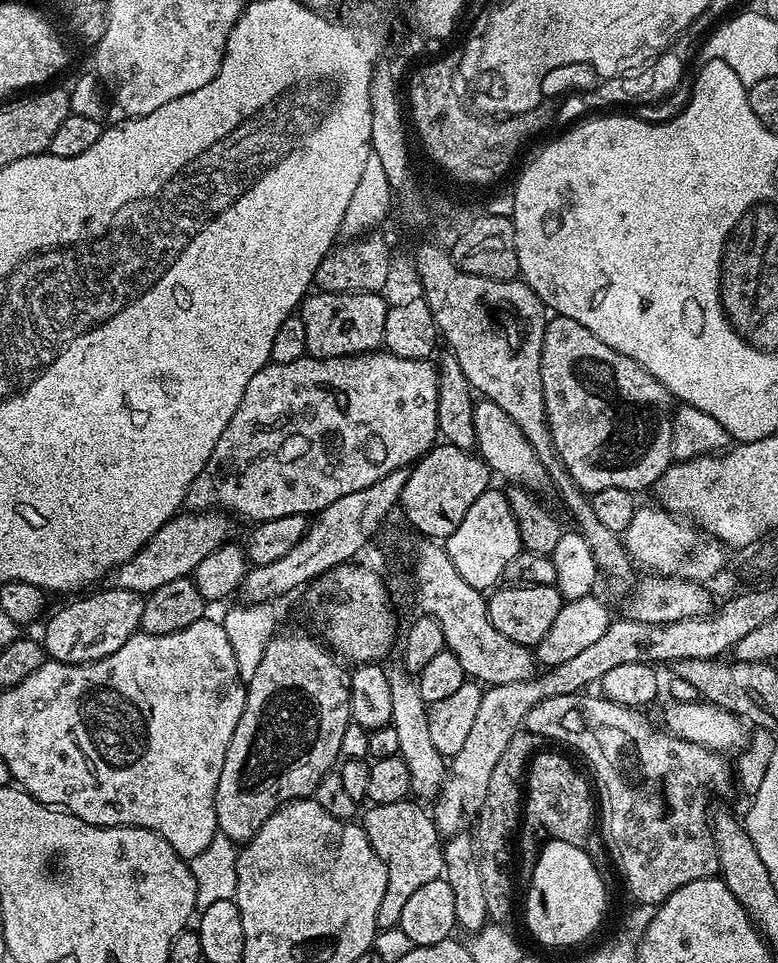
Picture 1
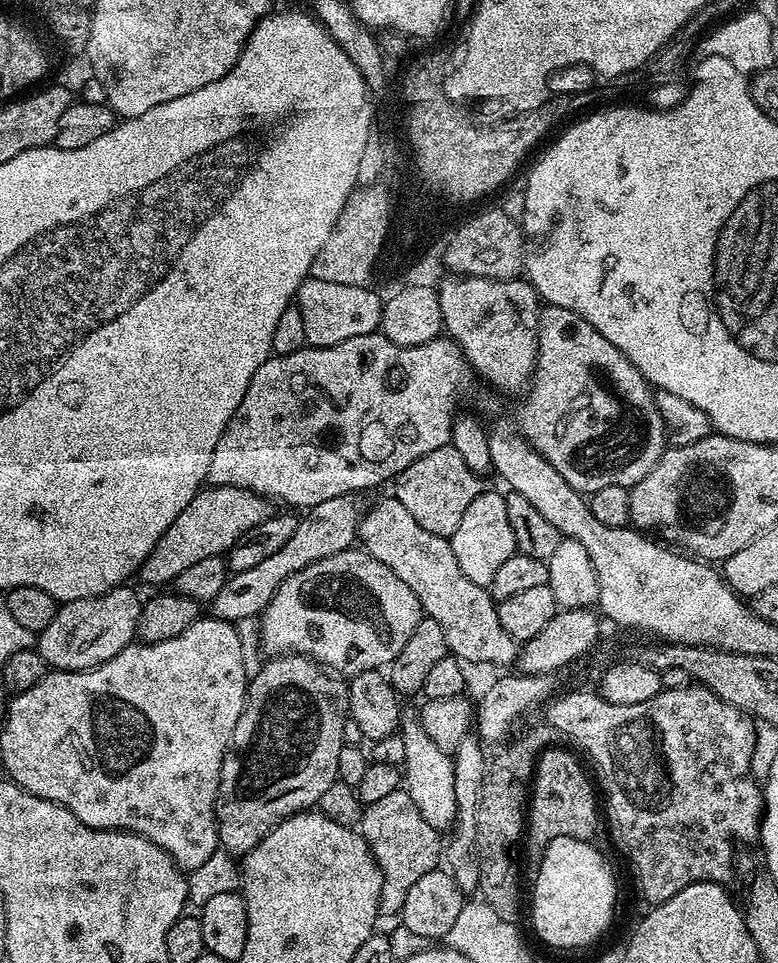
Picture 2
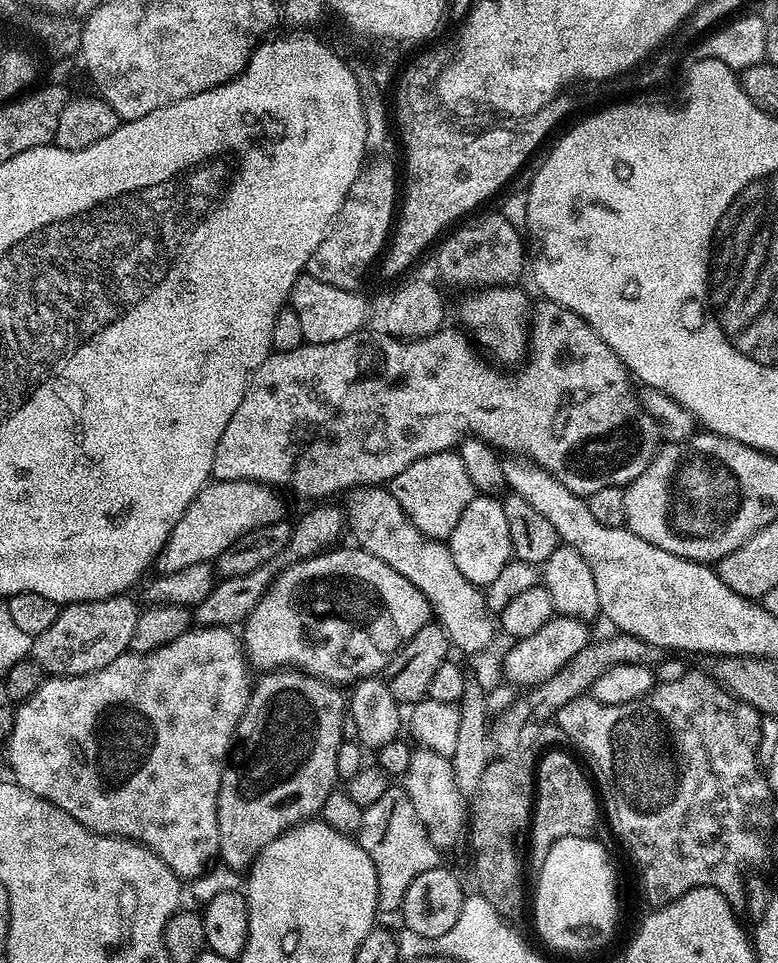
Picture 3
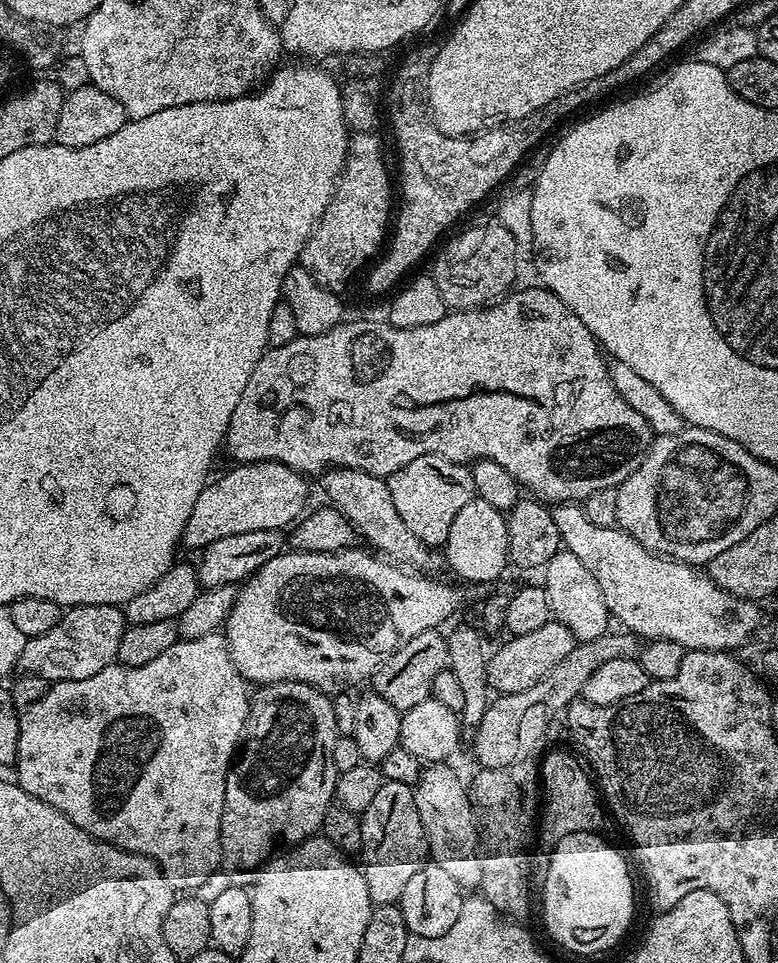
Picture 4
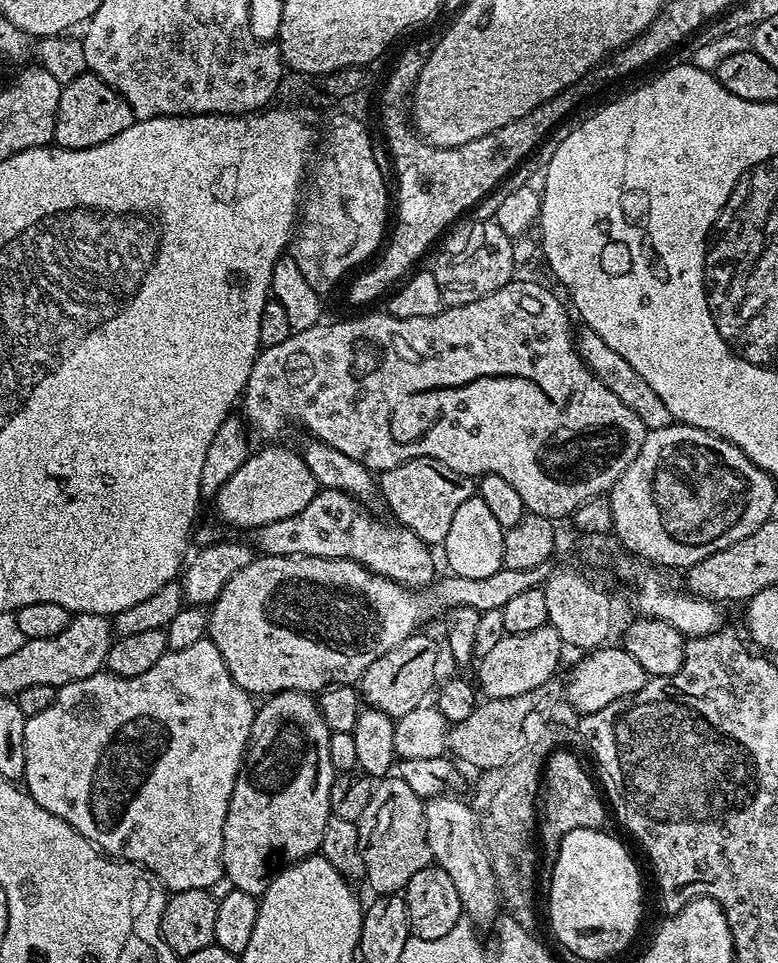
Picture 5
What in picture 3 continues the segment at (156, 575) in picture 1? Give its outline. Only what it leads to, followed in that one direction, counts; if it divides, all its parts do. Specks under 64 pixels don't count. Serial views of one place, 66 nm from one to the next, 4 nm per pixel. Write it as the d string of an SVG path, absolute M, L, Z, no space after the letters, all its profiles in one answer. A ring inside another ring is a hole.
M216 480L205 484L194 502L186 506L186 514L178 518L178 526L174 526L155 562L155 571L163 574L215 561L217 556L246 534L281 523L285 519L284 500L276 492L279 491L273 485L258 480Z

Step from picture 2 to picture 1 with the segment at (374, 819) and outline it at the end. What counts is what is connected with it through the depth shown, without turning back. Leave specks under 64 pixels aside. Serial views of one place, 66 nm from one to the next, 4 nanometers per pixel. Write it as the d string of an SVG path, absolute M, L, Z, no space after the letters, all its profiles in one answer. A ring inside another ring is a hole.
M415 799L372 804L369 809L362 819L362 827L370 846L386 866L388 879L386 894L382 894L382 902L378 906L376 926L377 929L395 928L400 923L406 901L422 886L426 886L426 882L434 882L445 875L444 844L429 809Z

